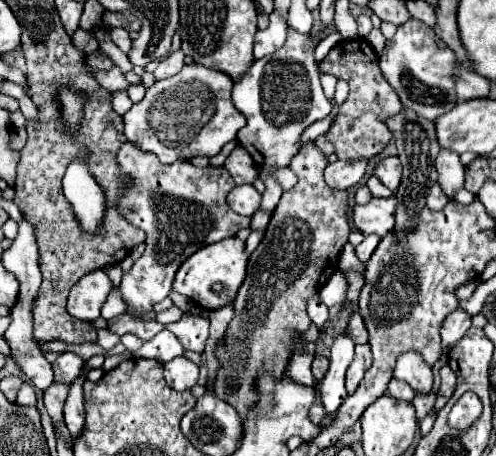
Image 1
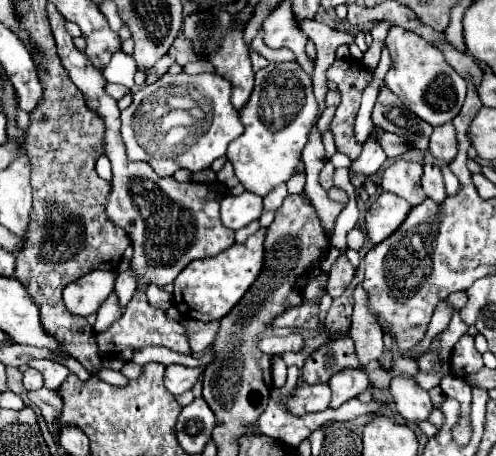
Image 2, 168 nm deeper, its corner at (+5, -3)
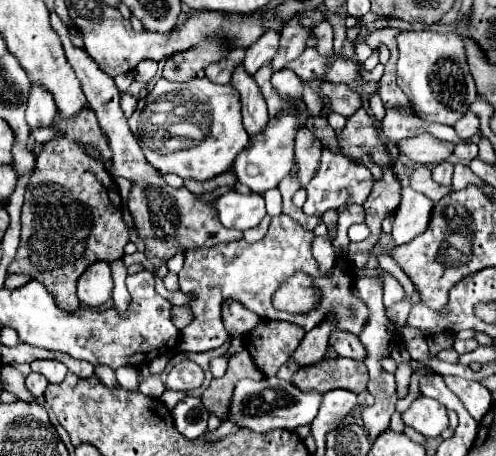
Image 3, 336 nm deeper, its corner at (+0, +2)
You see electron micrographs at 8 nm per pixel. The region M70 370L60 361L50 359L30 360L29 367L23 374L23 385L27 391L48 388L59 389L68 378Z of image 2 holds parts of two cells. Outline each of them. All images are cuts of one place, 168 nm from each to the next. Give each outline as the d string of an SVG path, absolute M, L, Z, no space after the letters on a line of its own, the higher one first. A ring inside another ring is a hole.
M50 359L30 360L29 367L42 373L44 387L51 390L59 389L60 385L64 383L64 380L71 373L68 367L61 364L60 361L52 361Z
M28 367L23 374L23 385L27 391L38 390L44 387L42 373L35 371L34 368Z

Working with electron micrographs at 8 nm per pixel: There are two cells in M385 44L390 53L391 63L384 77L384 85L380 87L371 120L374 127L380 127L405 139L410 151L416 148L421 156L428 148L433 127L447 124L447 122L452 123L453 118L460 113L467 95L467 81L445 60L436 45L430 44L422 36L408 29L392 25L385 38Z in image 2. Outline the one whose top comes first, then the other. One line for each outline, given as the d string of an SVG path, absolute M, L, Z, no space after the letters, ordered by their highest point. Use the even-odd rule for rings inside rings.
M392 25L385 44L391 63L384 77L384 85L416 116L436 127L451 122L460 113L467 95L467 81L445 60L436 45L422 36Z
M385 85L380 87L371 120L374 127L380 127L405 139L410 151L416 148L420 156L426 152L433 126L406 108Z

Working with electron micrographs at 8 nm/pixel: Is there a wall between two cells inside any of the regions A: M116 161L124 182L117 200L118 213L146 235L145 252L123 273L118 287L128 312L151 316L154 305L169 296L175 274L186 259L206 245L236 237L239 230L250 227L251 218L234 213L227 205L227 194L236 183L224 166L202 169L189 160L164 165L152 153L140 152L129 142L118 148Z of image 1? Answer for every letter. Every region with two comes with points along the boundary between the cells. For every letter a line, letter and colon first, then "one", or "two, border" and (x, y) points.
A: one

